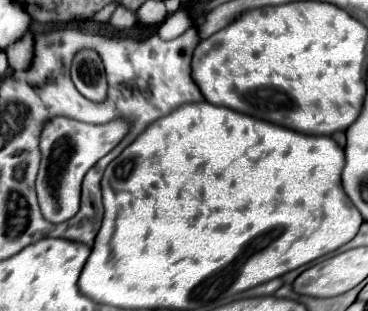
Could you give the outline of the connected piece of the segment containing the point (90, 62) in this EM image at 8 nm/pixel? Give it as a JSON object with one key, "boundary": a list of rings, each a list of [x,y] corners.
{"boundary":[[[82,50],[76,54],[72,62],[72,82],[84,98],[92,102],[104,102],[108,94],[108,84],[102,60],[96,52]]]}

